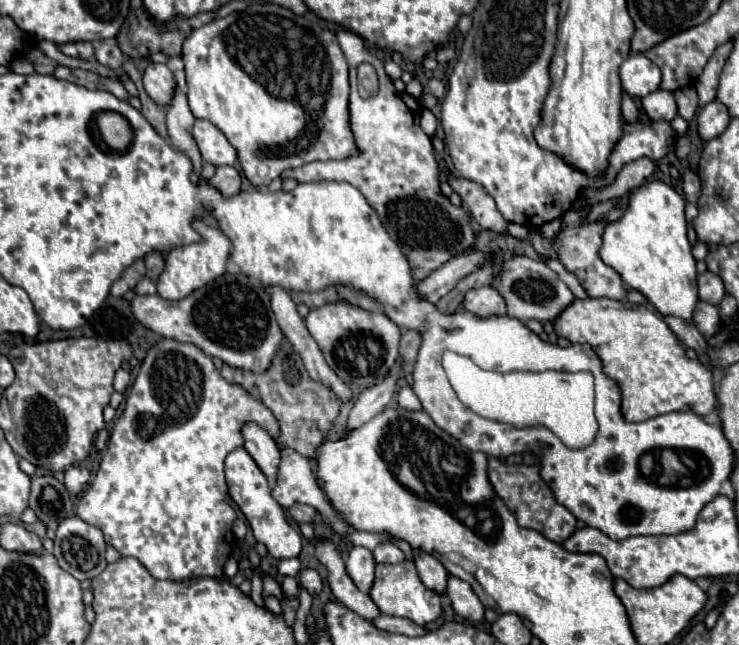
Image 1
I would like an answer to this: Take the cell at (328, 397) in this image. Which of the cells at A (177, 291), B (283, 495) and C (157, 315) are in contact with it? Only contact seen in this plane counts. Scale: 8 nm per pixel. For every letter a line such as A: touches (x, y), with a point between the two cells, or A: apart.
A: apart
B: touches (297, 452)
C: touches (256, 372)

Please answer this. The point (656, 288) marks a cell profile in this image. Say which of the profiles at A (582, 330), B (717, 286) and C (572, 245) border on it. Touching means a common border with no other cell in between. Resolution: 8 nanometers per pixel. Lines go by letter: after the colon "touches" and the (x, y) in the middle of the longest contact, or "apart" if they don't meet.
A: touches (656, 310)
B: touches (697, 287)
C: touches (605, 262)

